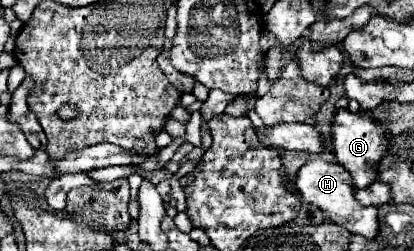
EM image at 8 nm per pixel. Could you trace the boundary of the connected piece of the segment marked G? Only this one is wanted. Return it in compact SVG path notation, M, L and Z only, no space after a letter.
M338 109L334 113L334 119L330 123L330 143L334 147L336 161L352 175L354 185L358 189L364 189L372 181L376 181L376 163L386 155L388 143L384 137L384 129L376 123L372 123L370 117L354 115L348 109Z

